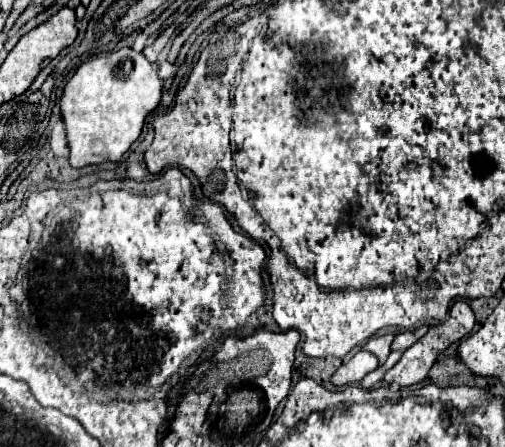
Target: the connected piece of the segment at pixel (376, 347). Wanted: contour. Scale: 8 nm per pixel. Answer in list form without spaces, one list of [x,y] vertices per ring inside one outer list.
[[[393,333],[373,337],[373,339],[369,339],[369,341],[363,345],[363,349],[365,349],[365,351],[369,351],[369,353],[373,353],[373,355],[379,359],[379,365],[383,365],[383,363],[385,363],[385,359],[389,357],[389,353],[391,353],[389,345],[391,345],[393,337],[395,337]]]

